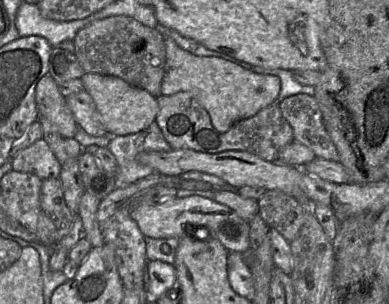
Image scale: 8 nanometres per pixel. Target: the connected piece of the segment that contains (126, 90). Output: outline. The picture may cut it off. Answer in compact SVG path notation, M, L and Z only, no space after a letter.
M85 73L81 78L84 90L92 97L106 135L134 134L148 128L159 112L156 97L144 89L132 86L119 77Z

